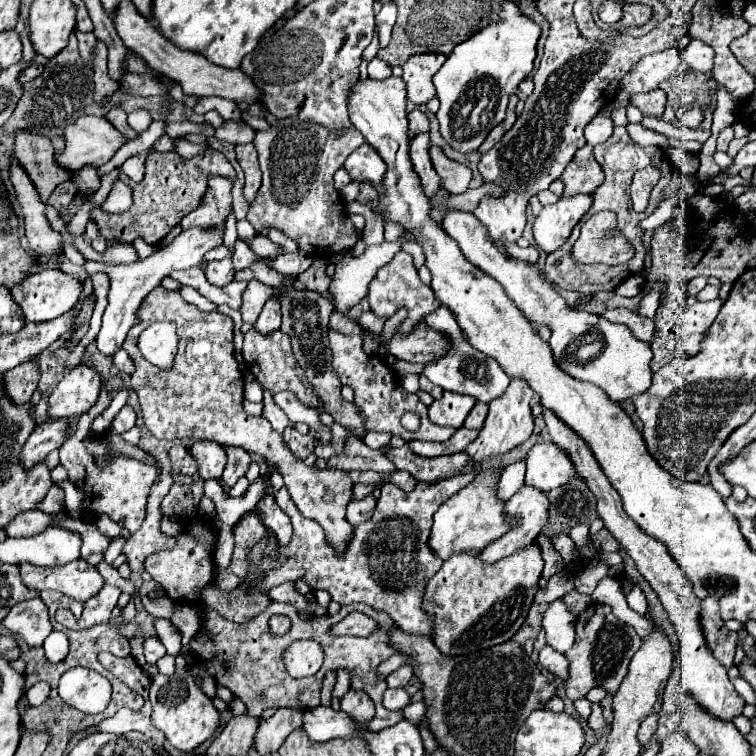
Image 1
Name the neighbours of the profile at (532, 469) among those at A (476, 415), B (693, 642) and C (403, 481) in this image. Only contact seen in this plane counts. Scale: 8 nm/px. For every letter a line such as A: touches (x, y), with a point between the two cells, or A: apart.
A: apart
B: touches (568, 458)
C: apart

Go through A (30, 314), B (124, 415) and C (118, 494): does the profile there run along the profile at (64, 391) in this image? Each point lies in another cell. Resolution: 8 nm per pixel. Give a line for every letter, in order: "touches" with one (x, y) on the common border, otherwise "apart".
A: apart
B: apart
C: touches (94, 403)

